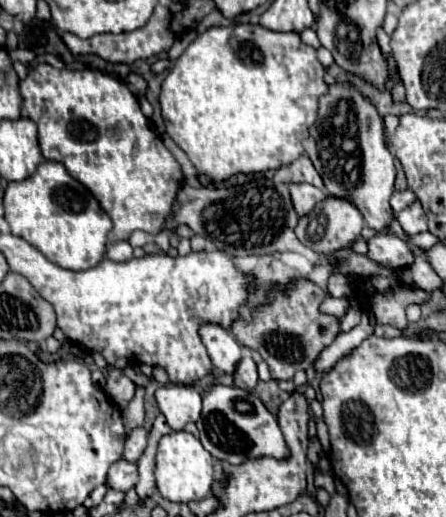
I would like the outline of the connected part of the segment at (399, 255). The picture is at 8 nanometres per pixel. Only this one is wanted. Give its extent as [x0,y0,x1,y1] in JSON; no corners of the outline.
[368,235,414,267]

